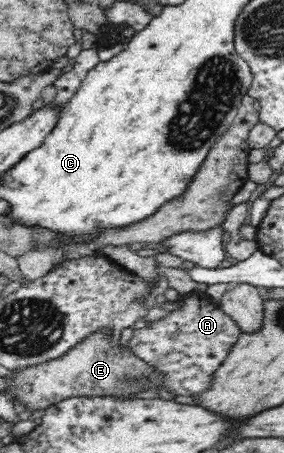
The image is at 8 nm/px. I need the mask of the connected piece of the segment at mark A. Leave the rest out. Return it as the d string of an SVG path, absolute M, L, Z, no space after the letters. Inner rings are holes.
M199 291L179 294L179 309L161 320L133 329L126 346L130 351L162 374L162 388L174 396L192 396L211 388L215 370L223 364L231 347L242 333L237 323L223 309Z

